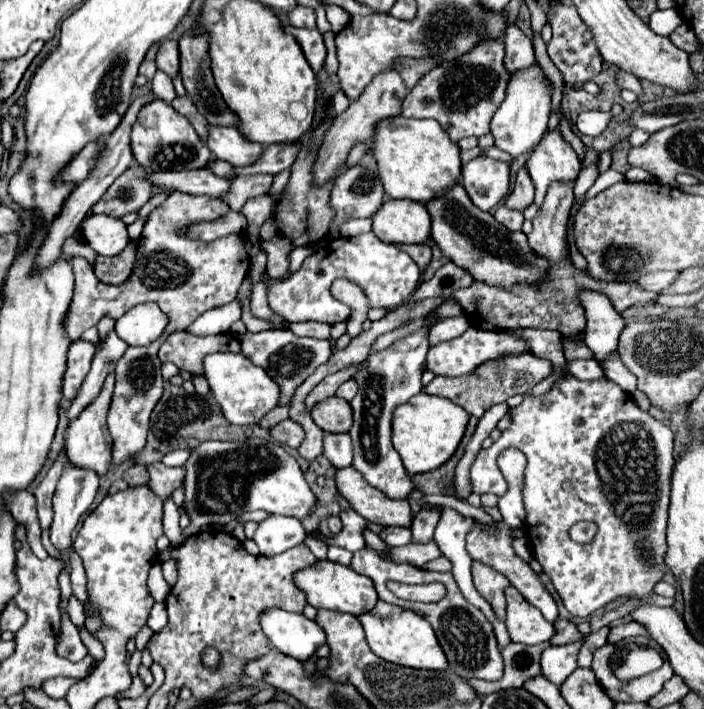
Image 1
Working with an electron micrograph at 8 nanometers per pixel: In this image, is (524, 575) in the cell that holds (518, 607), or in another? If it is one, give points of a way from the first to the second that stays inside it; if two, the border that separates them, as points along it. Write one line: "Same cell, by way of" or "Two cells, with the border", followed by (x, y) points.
Two cells, with the border (510, 585), (517, 588), (520, 594), (532, 606), (538, 608), (548, 622), (554, 625)

